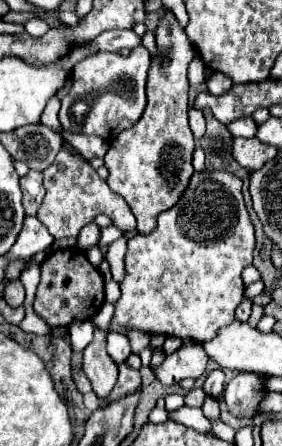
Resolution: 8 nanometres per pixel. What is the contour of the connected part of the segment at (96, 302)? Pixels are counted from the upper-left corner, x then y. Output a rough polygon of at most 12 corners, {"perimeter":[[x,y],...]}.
{"perimeter":[[84,251],[50,253],[34,313],[50,327],[88,321],[104,279]]}

